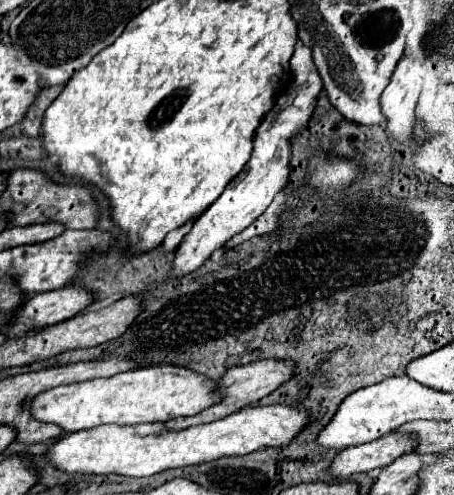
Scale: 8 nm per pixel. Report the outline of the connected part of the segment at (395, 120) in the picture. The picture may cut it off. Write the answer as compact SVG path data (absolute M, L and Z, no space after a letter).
M403 54L391 76L391 82L381 94L381 110L389 118L385 132L407 142L413 134L415 104L423 88L423 66L413 54Z

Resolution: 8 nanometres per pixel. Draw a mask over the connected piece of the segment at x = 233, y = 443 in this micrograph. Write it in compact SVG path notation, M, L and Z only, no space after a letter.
M287 404L243 408L223 420L191 426L181 432L167 430L163 422L151 424L105 424L91 430L65 434L47 454L49 462L63 472L153 476L171 468L185 468L215 462L227 456L245 456L263 448L285 448L309 422L305 408L289 408Z

